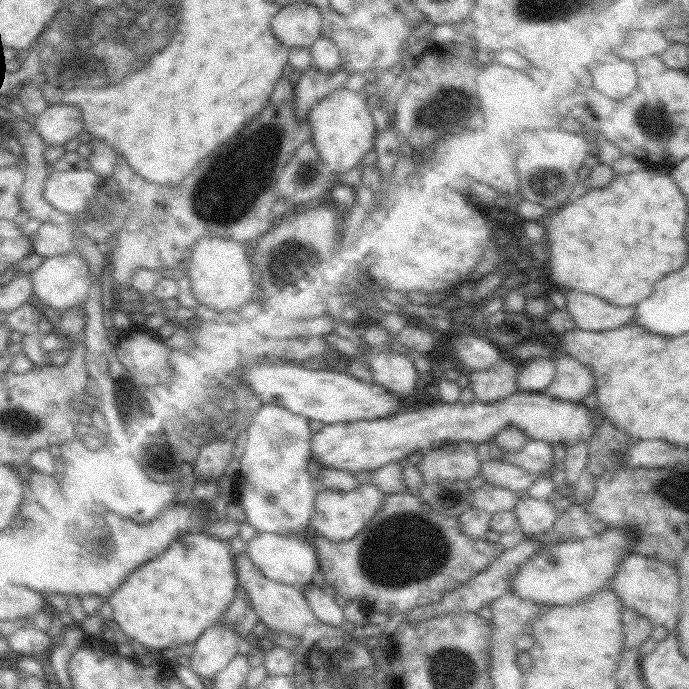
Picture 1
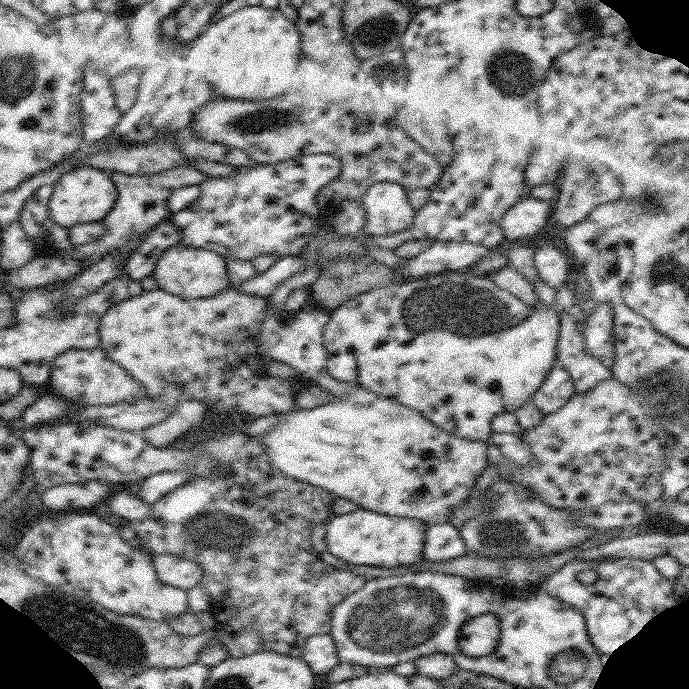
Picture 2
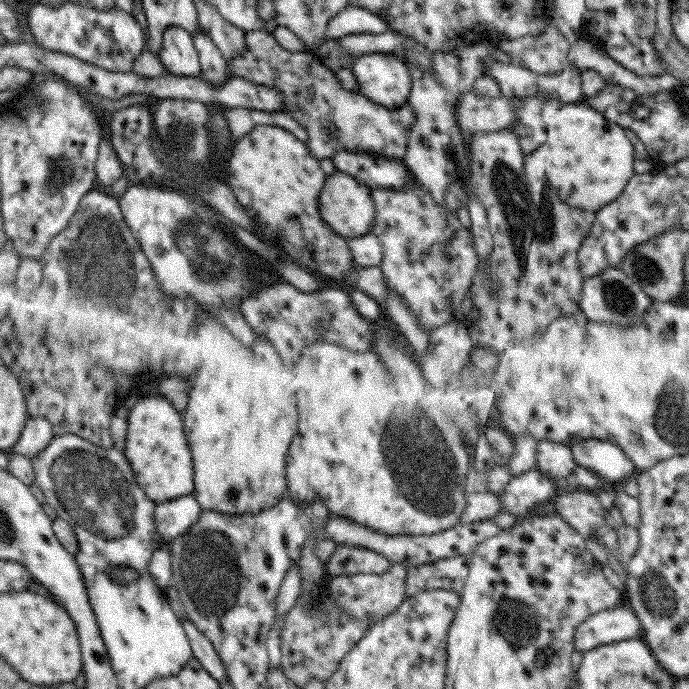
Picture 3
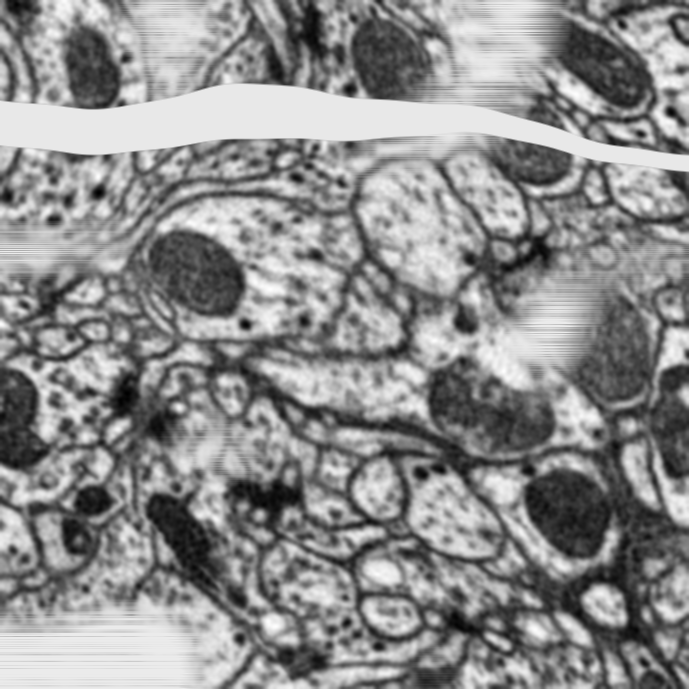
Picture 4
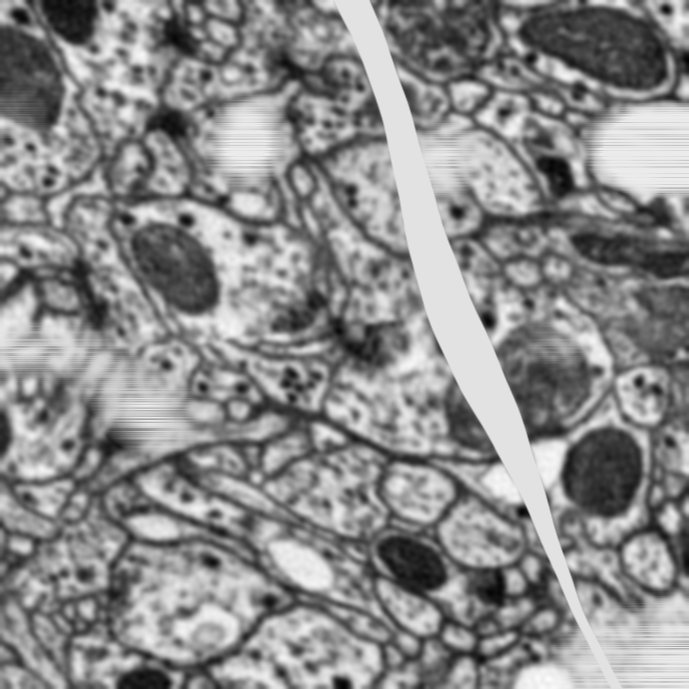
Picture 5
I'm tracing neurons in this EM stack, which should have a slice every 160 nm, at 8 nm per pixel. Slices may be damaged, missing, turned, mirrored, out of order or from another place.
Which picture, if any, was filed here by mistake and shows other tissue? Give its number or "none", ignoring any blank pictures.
1

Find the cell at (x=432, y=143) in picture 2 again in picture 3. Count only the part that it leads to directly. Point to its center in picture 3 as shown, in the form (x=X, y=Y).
(x=563, y=334)

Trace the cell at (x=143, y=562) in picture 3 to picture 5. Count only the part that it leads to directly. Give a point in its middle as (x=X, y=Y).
(x=558, y=156)

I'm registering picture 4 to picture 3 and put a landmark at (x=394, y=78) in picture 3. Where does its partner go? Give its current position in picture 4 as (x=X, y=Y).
(x=386, y=632)

